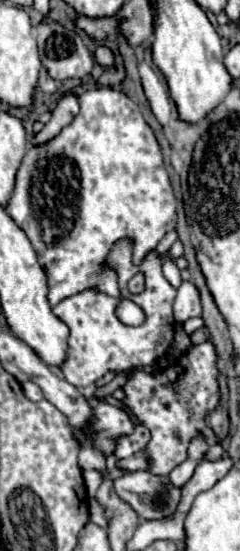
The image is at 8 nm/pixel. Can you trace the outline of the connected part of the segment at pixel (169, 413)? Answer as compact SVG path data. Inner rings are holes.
M206 341L202 345L191 346L185 354L177 363L154 374L136 371L124 385L126 396L122 403L152 433L146 453L152 459L150 471L154 475L168 475L188 457L186 449L192 435L200 435L206 413L218 405L217 355L212 343Z

